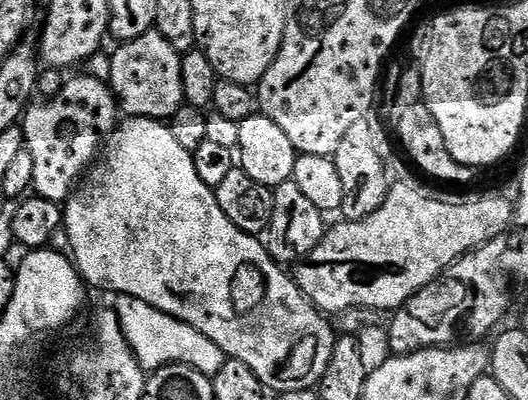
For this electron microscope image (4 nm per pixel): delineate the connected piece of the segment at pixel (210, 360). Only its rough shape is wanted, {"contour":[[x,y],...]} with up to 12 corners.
{"contour":[[116,296],[143,370],[188,365],[213,379],[229,360],[213,339],[141,299]]}

